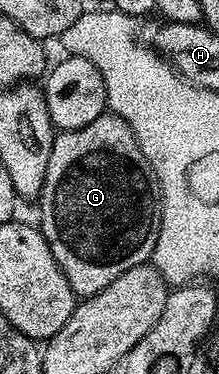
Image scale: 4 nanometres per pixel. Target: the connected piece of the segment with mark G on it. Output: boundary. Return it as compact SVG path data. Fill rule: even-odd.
M103 113L84 125L84 129L58 131L52 153L48 153L48 173L44 173L42 203L42 236L52 249L52 257L60 265L75 296L95 295L104 290L120 273L128 273L136 265L147 262L154 254L160 233L162 200L158 178L148 165L128 121L113 113Z

